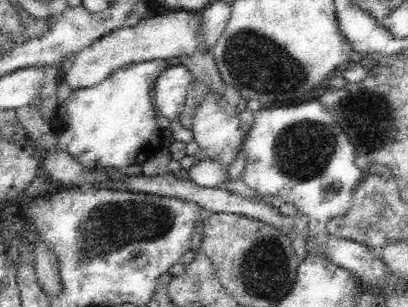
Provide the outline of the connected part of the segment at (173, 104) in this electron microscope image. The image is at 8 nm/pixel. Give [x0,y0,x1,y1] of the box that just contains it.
[155,66,192,120]

